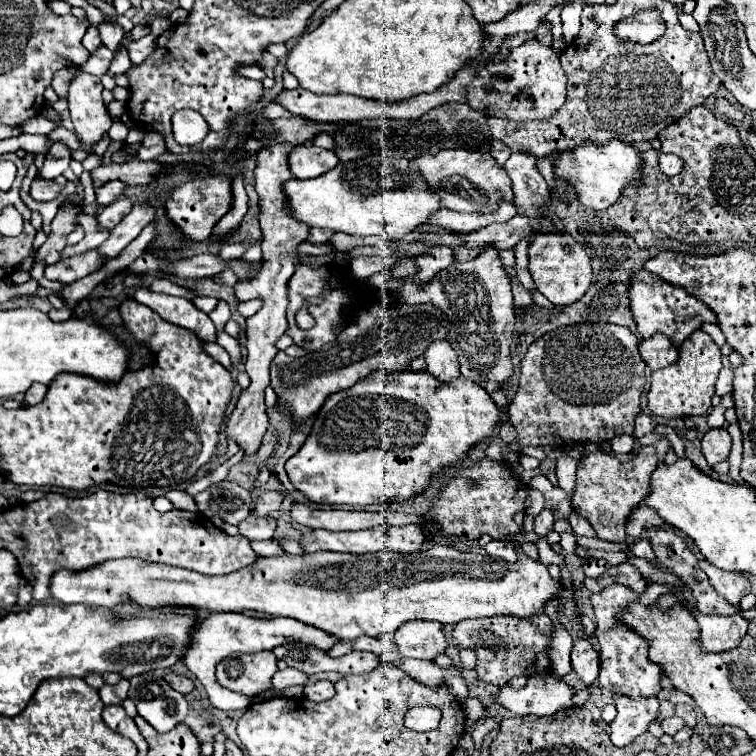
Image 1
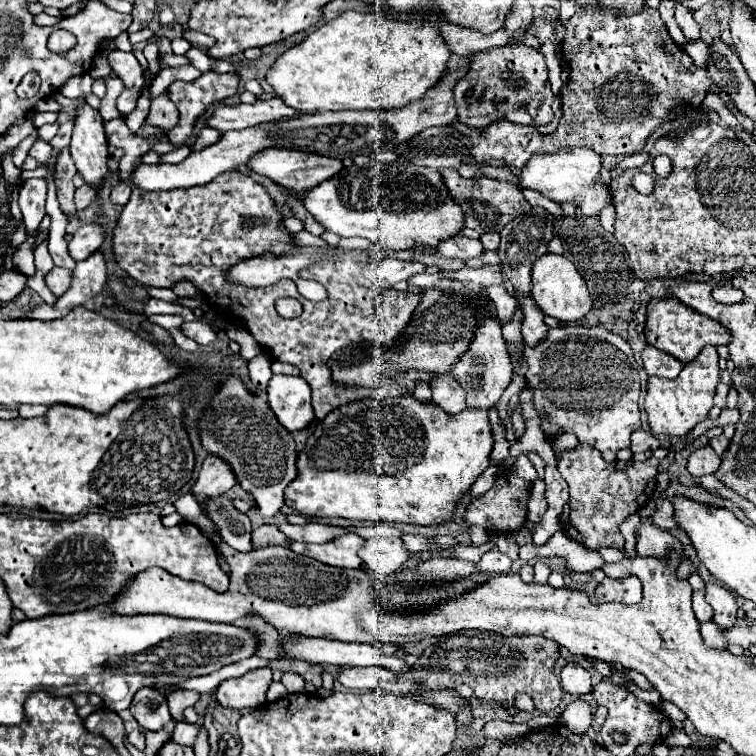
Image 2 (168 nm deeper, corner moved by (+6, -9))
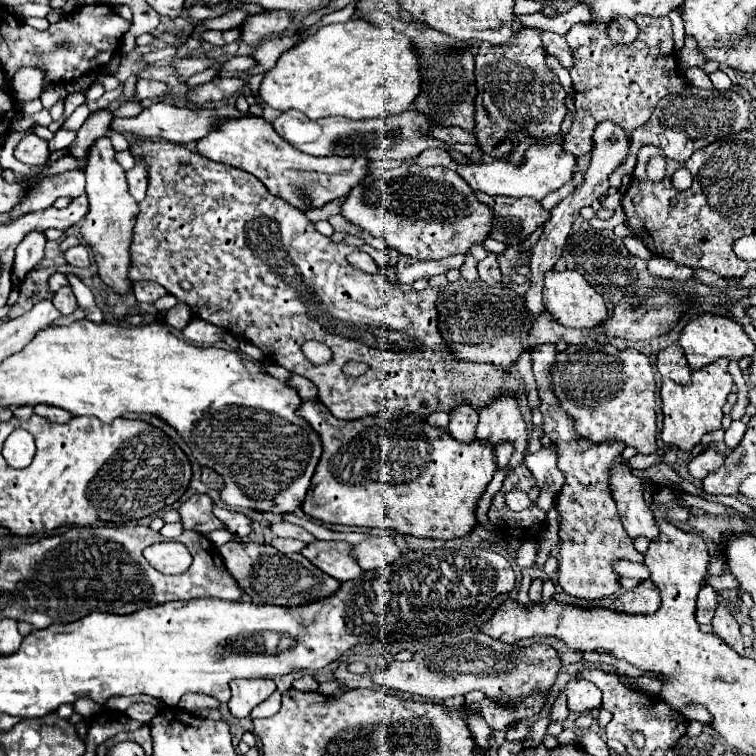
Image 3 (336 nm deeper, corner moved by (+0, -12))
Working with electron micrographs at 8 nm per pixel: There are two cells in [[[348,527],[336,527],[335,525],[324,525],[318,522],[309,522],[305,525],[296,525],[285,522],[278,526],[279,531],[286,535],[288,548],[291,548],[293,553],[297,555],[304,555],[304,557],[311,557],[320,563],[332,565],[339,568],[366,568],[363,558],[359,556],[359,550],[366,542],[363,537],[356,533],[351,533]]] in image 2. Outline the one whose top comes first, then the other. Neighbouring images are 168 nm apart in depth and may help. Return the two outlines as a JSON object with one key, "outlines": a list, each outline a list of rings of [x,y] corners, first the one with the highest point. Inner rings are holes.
{"outlines":[[[[285,522],[278,526],[279,531],[286,535],[288,543],[302,542],[310,544],[323,544],[333,541],[342,535],[351,533],[348,527],[336,527],[335,525],[324,525],[318,522],[309,522],[305,525],[296,525]]],[[[352,532],[323,544],[290,542],[287,543],[287,546],[297,555],[311,557],[326,565],[363,569],[366,568],[366,564],[364,564],[363,558],[359,556],[359,550],[363,548],[364,542],[366,540],[363,537]]]]}

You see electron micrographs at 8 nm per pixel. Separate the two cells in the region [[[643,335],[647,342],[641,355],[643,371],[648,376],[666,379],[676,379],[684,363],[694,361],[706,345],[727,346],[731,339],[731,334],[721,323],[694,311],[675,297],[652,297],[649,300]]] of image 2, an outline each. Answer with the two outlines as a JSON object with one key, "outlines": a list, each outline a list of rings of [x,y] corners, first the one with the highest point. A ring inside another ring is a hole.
{"outlines":[[[[652,297],[649,300],[643,335],[647,344],[676,357],[681,363],[694,361],[706,345],[727,346],[731,339],[731,334],[721,323],[694,311],[675,297]]],[[[649,344],[645,346],[641,359],[643,360],[642,369],[646,372],[646,375],[666,379],[676,379],[684,365],[676,357]]]]}

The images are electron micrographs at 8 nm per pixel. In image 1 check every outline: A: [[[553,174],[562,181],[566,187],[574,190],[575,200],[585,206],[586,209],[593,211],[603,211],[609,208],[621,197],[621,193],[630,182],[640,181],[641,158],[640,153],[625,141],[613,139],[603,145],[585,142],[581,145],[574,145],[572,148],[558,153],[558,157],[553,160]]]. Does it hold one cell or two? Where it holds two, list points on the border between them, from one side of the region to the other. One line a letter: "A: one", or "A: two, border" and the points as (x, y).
A: one

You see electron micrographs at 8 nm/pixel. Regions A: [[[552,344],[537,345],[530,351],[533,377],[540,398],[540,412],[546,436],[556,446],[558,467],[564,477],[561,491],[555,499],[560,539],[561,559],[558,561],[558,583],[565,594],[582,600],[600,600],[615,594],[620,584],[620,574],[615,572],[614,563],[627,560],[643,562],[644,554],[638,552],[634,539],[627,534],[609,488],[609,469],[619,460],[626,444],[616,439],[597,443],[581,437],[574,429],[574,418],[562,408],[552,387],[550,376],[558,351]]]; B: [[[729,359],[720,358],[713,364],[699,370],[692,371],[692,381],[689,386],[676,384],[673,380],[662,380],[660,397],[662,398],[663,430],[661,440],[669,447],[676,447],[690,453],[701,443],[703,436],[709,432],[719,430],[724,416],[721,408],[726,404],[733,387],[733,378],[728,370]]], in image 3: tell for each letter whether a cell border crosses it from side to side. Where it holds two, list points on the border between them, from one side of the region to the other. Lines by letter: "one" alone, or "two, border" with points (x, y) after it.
A: one
B: one

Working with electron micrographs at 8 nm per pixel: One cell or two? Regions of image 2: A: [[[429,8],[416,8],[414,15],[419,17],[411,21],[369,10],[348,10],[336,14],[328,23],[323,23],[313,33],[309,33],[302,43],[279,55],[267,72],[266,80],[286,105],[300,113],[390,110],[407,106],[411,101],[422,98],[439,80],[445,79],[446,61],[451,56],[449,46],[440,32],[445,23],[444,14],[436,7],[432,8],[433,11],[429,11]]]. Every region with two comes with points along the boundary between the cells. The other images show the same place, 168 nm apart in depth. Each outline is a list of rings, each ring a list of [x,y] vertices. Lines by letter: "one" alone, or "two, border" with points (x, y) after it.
A: one

